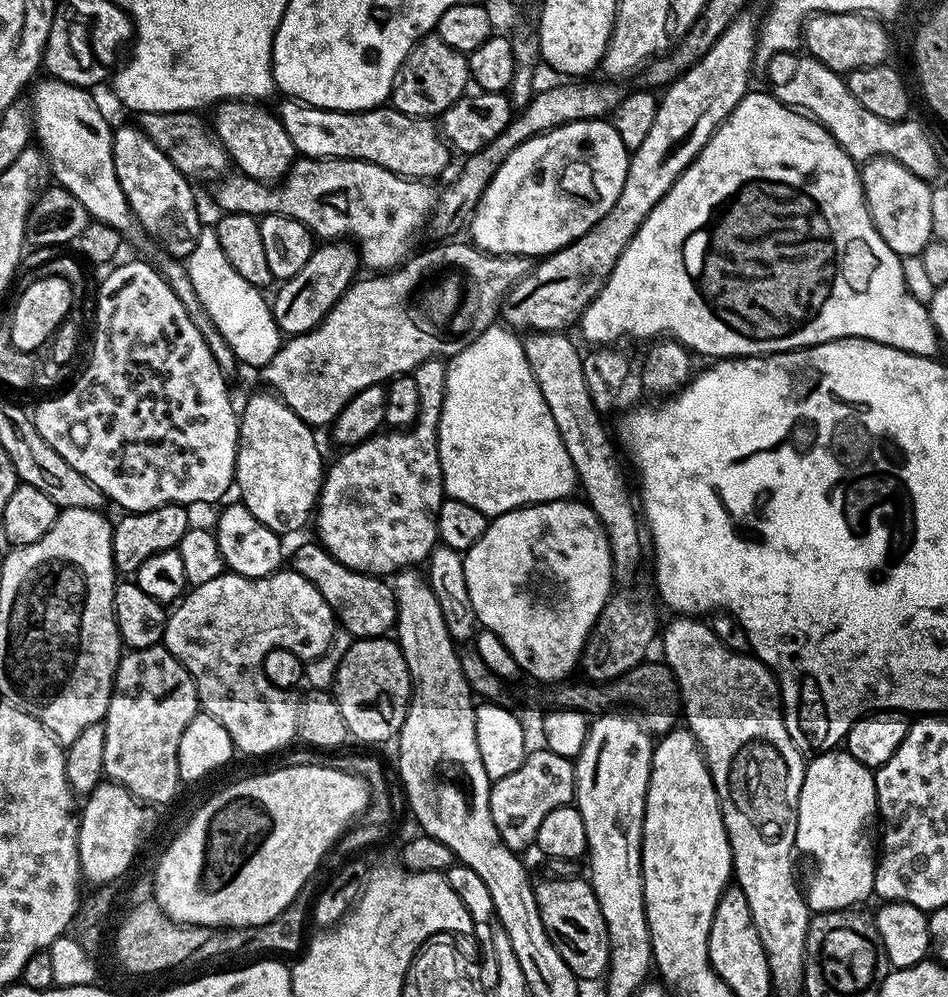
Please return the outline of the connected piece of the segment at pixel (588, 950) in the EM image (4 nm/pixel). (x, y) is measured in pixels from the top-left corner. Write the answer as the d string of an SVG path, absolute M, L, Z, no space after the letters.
M546 876L543 879L535 883L534 890L546 934L578 980L603 979L609 966L609 931L591 881L582 876L570 879Z

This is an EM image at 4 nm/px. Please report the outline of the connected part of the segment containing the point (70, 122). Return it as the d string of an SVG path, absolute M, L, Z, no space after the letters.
M44 78L31 104L35 109L34 132L39 147L48 158L55 183L74 194L74 198L86 206L93 221L113 227L128 244L136 244L142 240L142 229L126 202L126 194L114 170L114 128L96 109L96 100L92 95L89 89L79 88L77 84Z

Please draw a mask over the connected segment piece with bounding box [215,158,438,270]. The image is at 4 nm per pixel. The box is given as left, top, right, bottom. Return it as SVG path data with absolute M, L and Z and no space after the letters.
M300 158L297 159L296 163L292 165L292 169L288 171L288 175L283 182L277 183L273 186L271 183L255 180L249 176L243 174L228 174L223 177L215 185L216 188L216 204L221 209L221 213L227 214L229 212L245 212L247 216L255 216L257 218L263 218L276 213L281 216L289 216L295 220L301 220L308 231L312 233L313 237L319 238L324 242L331 242L341 238L351 238L353 241L358 242L358 251L360 253L360 258L365 269L372 268L368 270L395 270L408 259L410 253L413 251L412 243L416 240L416 235L420 232L420 227L422 229L429 223L429 216L432 215L433 209L437 203L437 189L432 189L431 183L414 180L406 176L399 176L394 174L390 170L386 170L382 166L377 164L371 164L365 160L314 160L311 158Z

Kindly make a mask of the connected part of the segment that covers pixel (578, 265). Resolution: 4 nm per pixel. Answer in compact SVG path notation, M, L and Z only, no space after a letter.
M750 10L740 12L738 18L722 30L718 42L702 54L702 58L694 66L690 66L681 76L677 76L671 84L663 89L659 97L658 114L654 114L654 122L646 134L642 146L631 149L626 170L626 182L622 182L622 194L618 202L598 223L586 234L582 234L567 248L561 248L541 259L525 276L508 292L503 304L500 305L500 316L503 323L513 330L528 332L564 332L575 325L580 315L594 302L594 298L604 288L610 278L622 250L634 238L634 234L642 226L642 222L658 206L658 202L671 190L674 182L696 161L696 155L706 146L706 142L716 133L717 128L733 110L742 102L750 91L748 71L754 68L756 59L756 38L758 20Z

